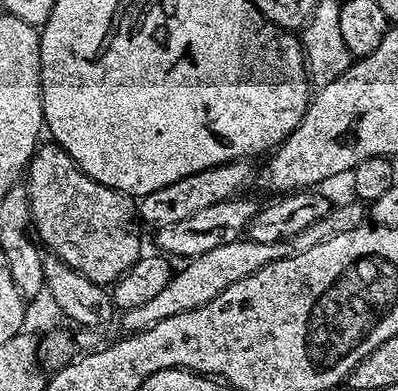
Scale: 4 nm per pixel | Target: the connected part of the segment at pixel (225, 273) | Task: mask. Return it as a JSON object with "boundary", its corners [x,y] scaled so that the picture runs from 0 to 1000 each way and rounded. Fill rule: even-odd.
{"boundary":[[[884,509],[887,517],[872,517],[852,527],[839,524],[812,563],[794,565],[779,581],[766,583],[761,593],[731,611],[711,616],[656,621],[631,616],[623,609],[603,609],[575,624],[545,629],[510,652],[477,662],[462,680],[437,698],[435,714],[422,721],[417,737],[387,760],[369,767],[367,777],[354,777],[344,788],[329,788],[312,795],[296,816],[314,854],[337,854],[354,844],[374,844],[405,818],[422,808],[440,808],[455,798],[475,798],[510,777],[525,775],[550,752],[550,747],[595,724],[606,714],[648,693],[651,685],[701,662],[726,662],[731,655],[771,645],[779,634],[791,634],[812,614],[827,614],[837,604],[859,601],[862,593],[889,591],[892,583],[912,578],[927,558],[925,524],[905,509]]]}

